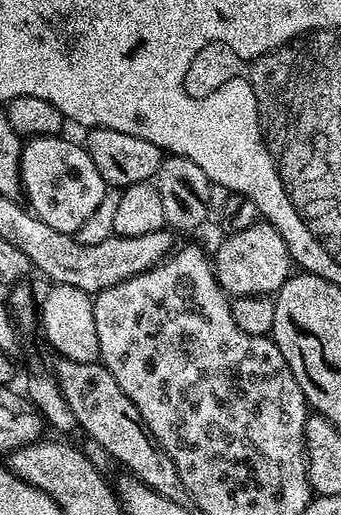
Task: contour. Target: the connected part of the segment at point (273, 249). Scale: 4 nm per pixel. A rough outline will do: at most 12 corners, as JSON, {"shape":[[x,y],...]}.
{"shape":[[260,221],[213,251],[228,296],[271,295],[293,273],[281,233]]}

